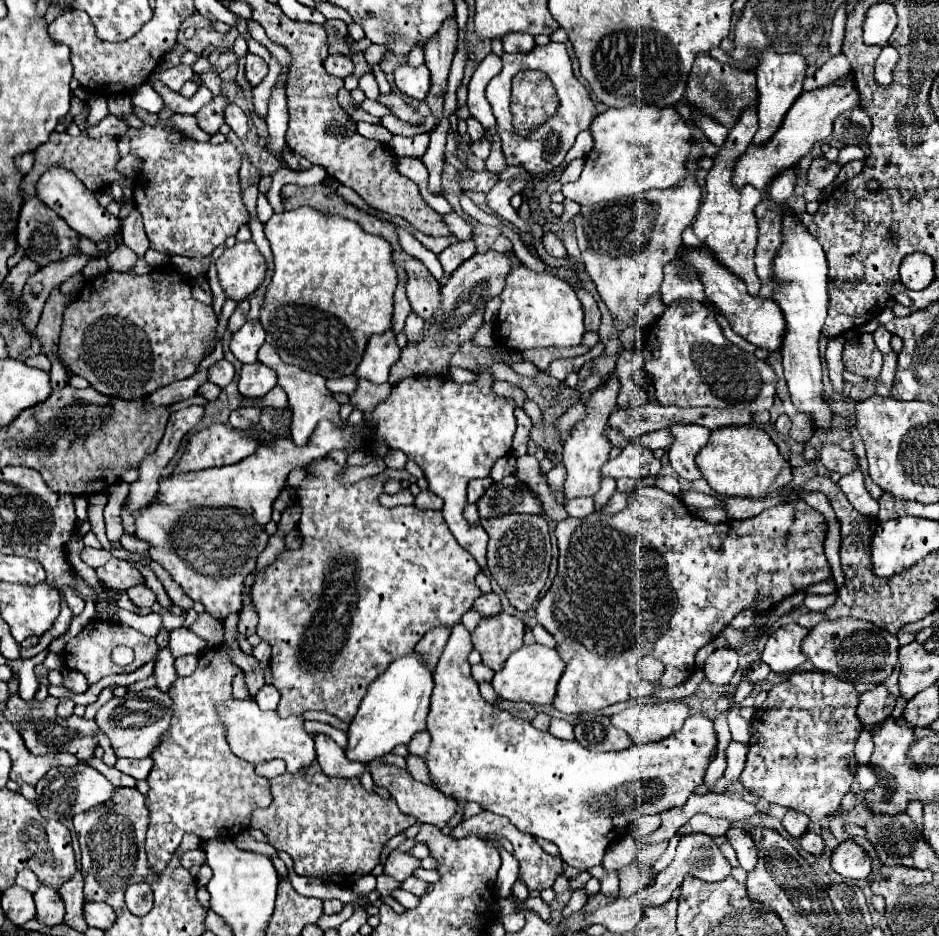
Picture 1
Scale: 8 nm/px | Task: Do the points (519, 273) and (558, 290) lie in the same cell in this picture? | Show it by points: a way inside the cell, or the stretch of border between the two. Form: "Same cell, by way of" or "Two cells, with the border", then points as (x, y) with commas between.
Same cell, by way of (540, 282)

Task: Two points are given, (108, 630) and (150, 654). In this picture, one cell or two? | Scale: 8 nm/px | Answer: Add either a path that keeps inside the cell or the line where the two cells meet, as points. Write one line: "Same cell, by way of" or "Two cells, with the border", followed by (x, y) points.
Same cell, by way of (127, 636)

